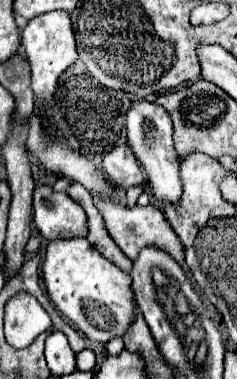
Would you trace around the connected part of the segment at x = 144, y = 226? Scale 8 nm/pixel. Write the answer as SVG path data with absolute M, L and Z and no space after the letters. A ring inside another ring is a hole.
M93 195L93 203L95 207L99 209L99 213L103 215L103 221L105 221L105 227L107 227L107 233L111 235L111 239L117 243L117 247L129 257L129 259L135 259L139 247L147 247L151 243L159 243L159 247L167 247L167 251L171 251L171 255L175 255L175 259L179 259L179 263L183 263L183 269L185 267L185 257L183 257L183 245L177 237L177 233L171 229L171 225L167 223L165 215L161 213L161 209L157 209L155 205L147 205L147 207L125 207L121 203L115 203L111 199L105 199L105 197L99 197L99 195Z

